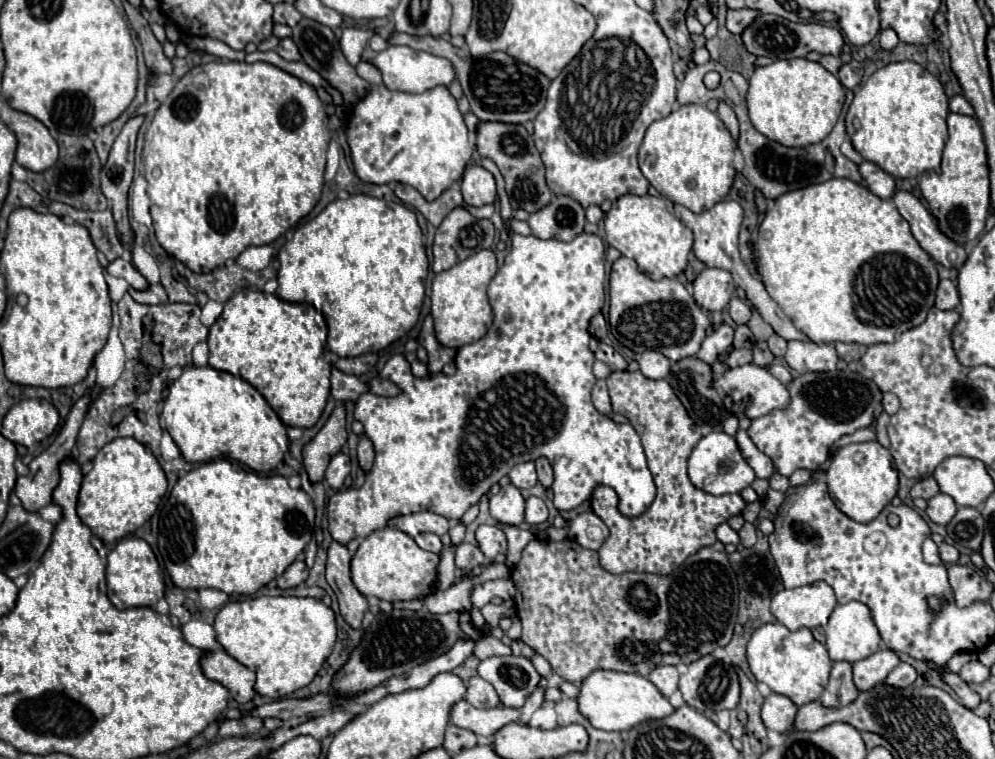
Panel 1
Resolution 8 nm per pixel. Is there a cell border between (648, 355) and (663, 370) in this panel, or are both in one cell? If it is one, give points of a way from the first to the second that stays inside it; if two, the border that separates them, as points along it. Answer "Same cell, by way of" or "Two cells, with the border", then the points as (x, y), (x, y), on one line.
Same cell, by way of (657, 368)

